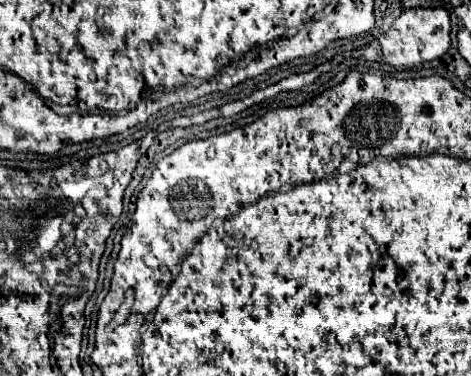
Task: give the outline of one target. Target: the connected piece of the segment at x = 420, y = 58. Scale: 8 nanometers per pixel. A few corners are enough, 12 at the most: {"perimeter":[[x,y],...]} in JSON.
{"perimeter":[[445,8],[407,9],[377,56],[413,66],[449,50]]}

